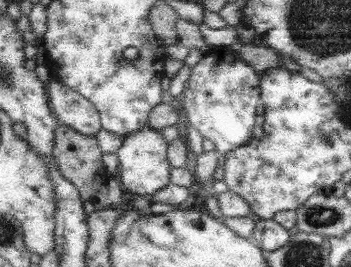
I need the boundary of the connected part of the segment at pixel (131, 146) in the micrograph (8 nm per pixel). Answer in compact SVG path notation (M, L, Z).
M148 127L138 130L136 134L128 134L124 138L122 148L117 152L120 161L119 175L124 189L140 197L153 197L166 186L170 186L171 170L174 166L169 161L168 152L169 142L164 140L159 130Z

